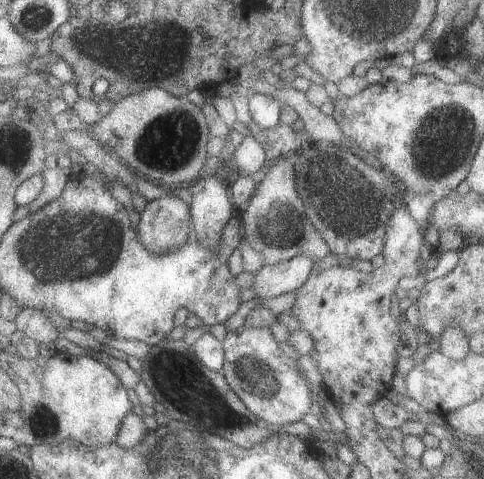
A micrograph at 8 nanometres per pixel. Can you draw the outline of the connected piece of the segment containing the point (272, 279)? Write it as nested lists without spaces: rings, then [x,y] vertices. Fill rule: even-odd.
[[[301,254],[291,260],[263,265],[256,274],[253,286],[257,298],[276,298],[289,292],[296,292],[311,277],[315,262],[317,263],[317,260],[313,260],[311,256]]]

